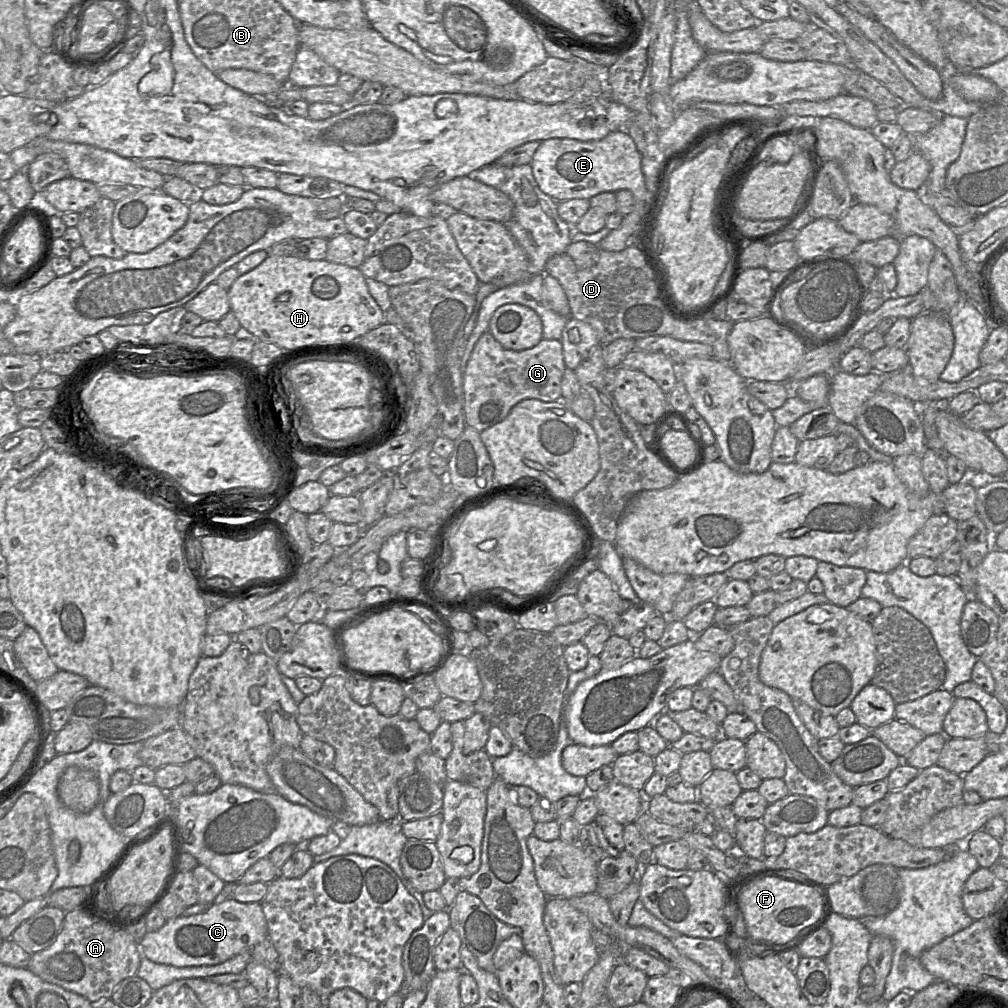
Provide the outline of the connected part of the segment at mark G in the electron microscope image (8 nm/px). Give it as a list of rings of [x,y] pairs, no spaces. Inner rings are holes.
[[[487,331],[477,341],[463,374],[465,427],[471,426],[479,433],[503,421],[520,401],[537,399],[543,402],[562,400],[561,380],[566,369],[562,344],[559,340],[541,339],[533,348],[507,350]]]

